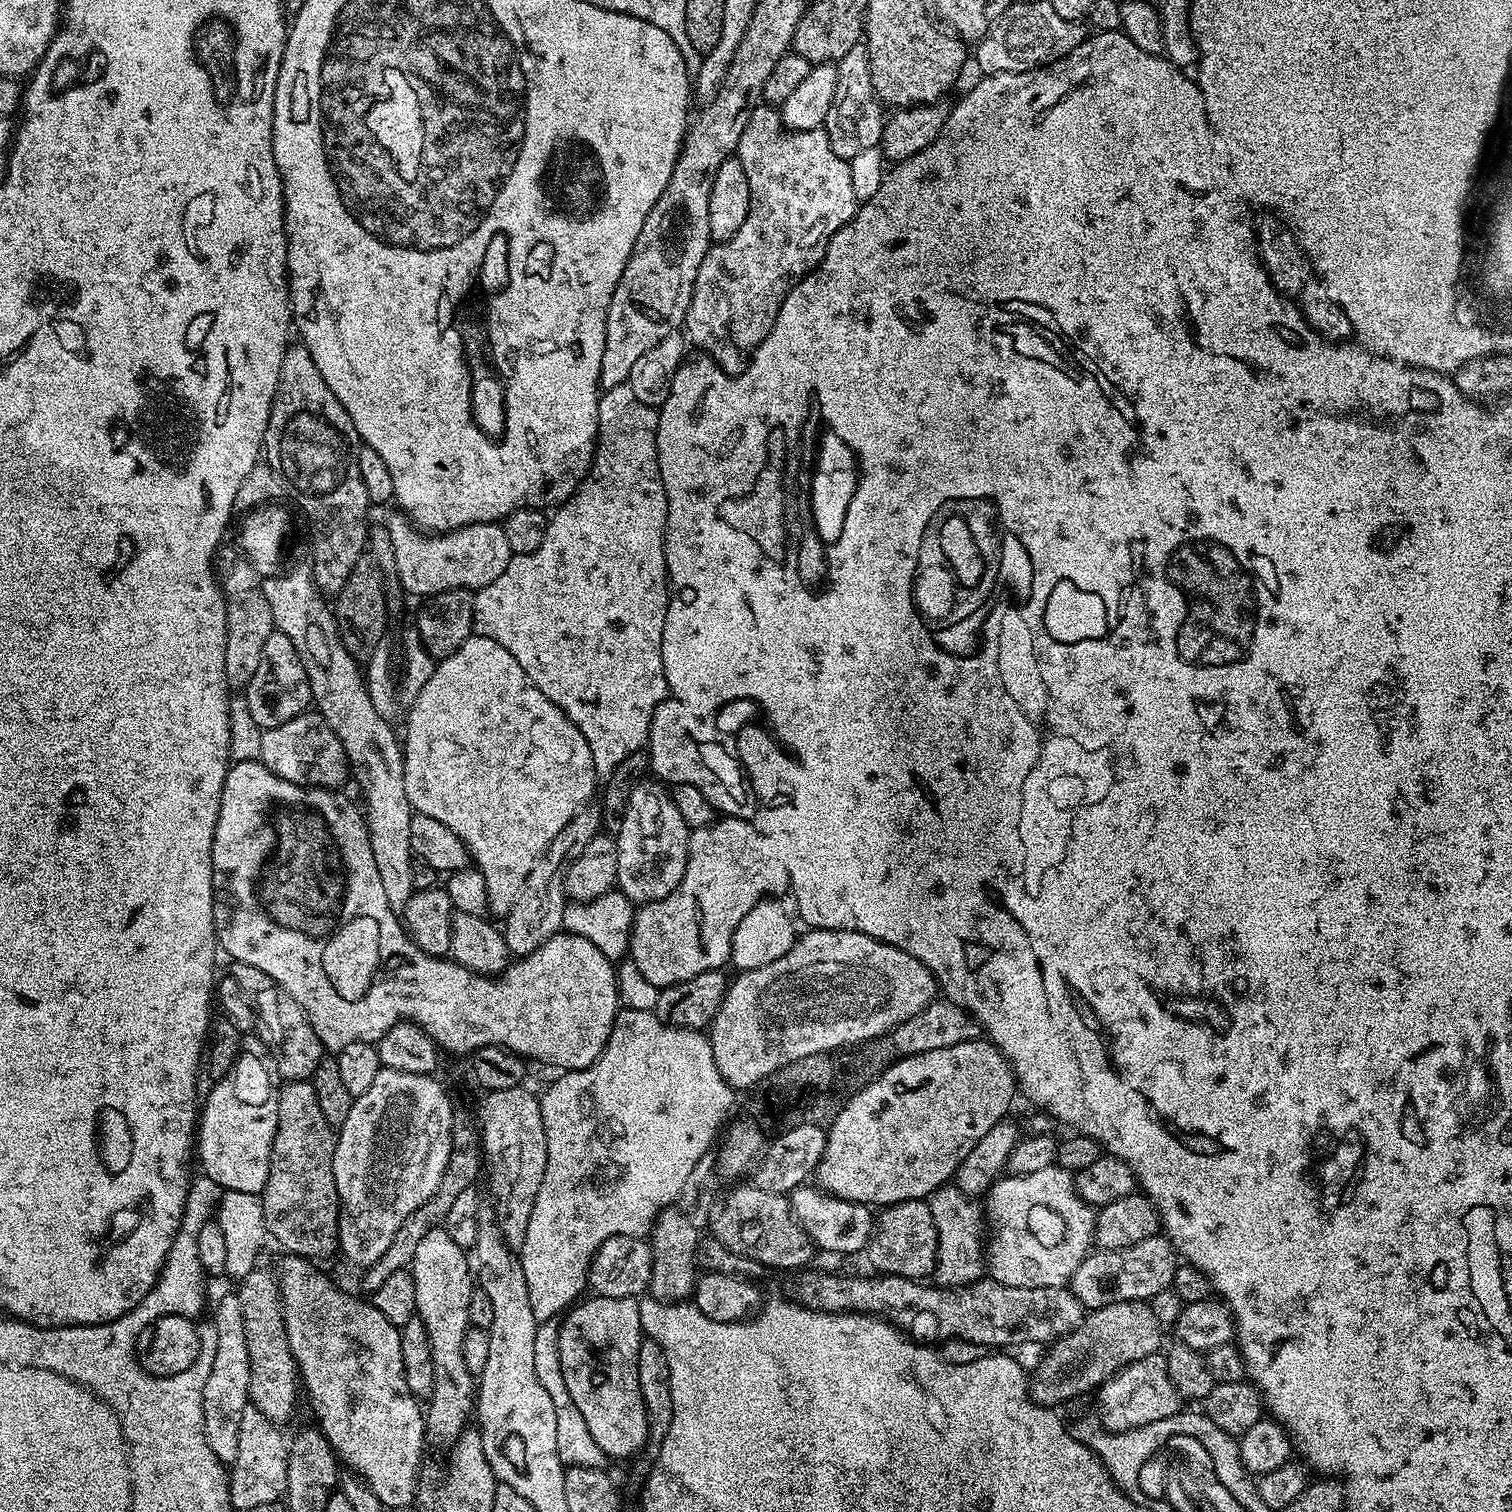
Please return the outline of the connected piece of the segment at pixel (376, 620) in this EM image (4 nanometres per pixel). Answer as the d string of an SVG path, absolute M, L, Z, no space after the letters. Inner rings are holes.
M370 556L361 557L342 586L342 590L335 593L332 602L336 628L339 630L344 649L358 662L367 661L383 643L388 610L382 575L383 569L375 560Z

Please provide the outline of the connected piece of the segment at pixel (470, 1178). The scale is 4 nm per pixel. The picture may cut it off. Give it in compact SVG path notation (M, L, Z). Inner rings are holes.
M460 1118L453 1119L452 1149L450 1158L446 1162L446 1171L442 1174L442 1182L438 1182L438 1190L434 1190L434 1194L430 1194L430 1198L426 1198L426 1202L422 1202L422 1206L418 1206L418 1210L414 1210L414 1214L410 1214L410 1218L406 1218L406 1222L398 1226L398 1234L394 1234L394 1242L390 1242L386 1254L382 1254L378 1262L363 1269L365 1293L376 1292L378 1286L382 1286L382 1282L386 1282L390 1274L394 1274L394 1270L408 1268L414 1258L414 1249L418 1247L418 1242L422 1242L422 1238L426 1238L430 1230L443 1225L451 1204L458 1199L458 1194L462 1194L462 1190L473 1187L477 1183L475 1180L479 1178L480 1172L482 1176L482 1136L477 1125L473 1124L468 1120L460 1120Z

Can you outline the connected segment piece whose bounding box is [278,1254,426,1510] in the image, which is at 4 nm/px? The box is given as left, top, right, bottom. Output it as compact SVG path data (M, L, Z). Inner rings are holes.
M291 1254L283 1257L285 1260L278 1267L278 1279L280 1282L280 1297L284 1303L284 1325L286 1326L286 1338L290 1342L290 1350L292 1356L296 1359L299 1379L302 1381L302 1388L308 1391L308 1396L312 1399L312 1408L316 1411L315 1423L318 1425L325 1438L330 1442L330 1446L336 1451L337 1457L341 1461L344 1460L349 1464L351 1471L359 1476L361 1480L365 1480L370 1486L370 1490L374 1490L374 1494L378 1494L378 1502L384 1504L385 1509L404 1508L413 1503L416 1498L416 1490L418 1481L421 1479L420 1459L424 1456L424 1448L426 1449L426 1437L424 1435L424 1417L425 1413L418 1405L418 1398L410 1390L410 1386L406 1386L406 1370L402 1366L402 1342L400 1341L400 1328L395 1324L391 1324L386 1318L386 1314L382 1314L367 1299L355 1300L348 1292L339 1292L322 1273L316 1268L311 1268L307 1259L293 1256Z

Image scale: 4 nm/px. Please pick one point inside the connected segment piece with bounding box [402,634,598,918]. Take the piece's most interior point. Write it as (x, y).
(487, 755)

